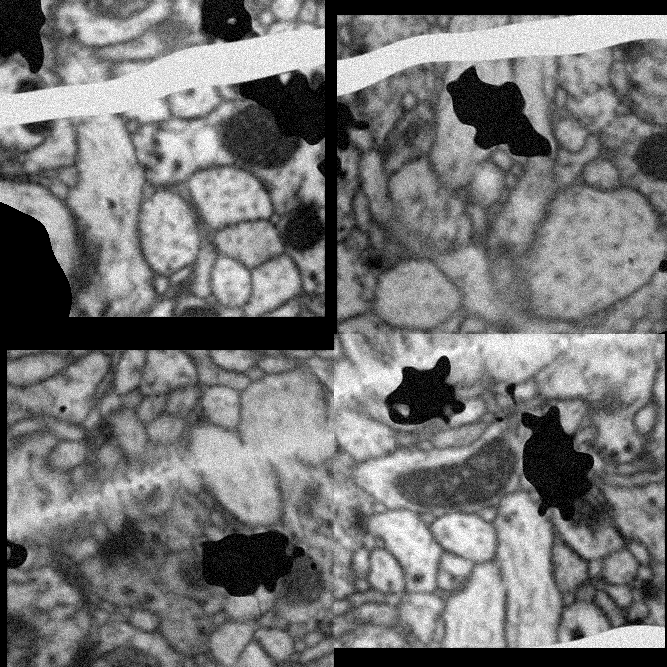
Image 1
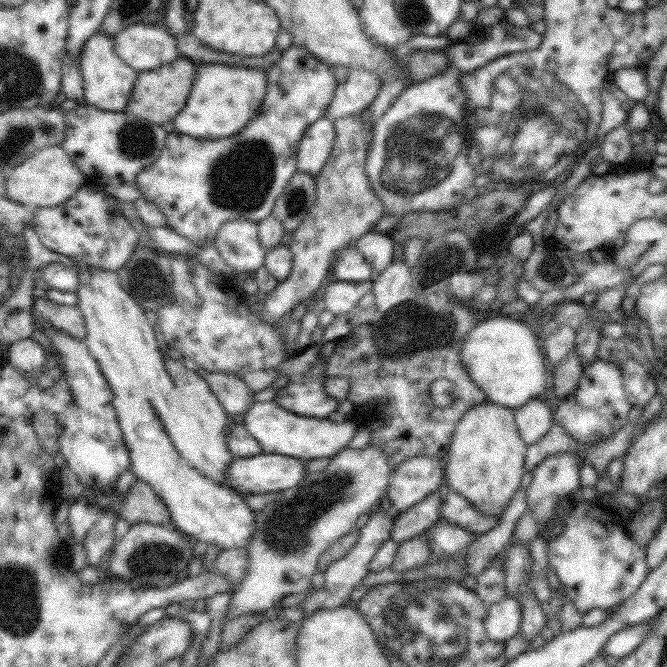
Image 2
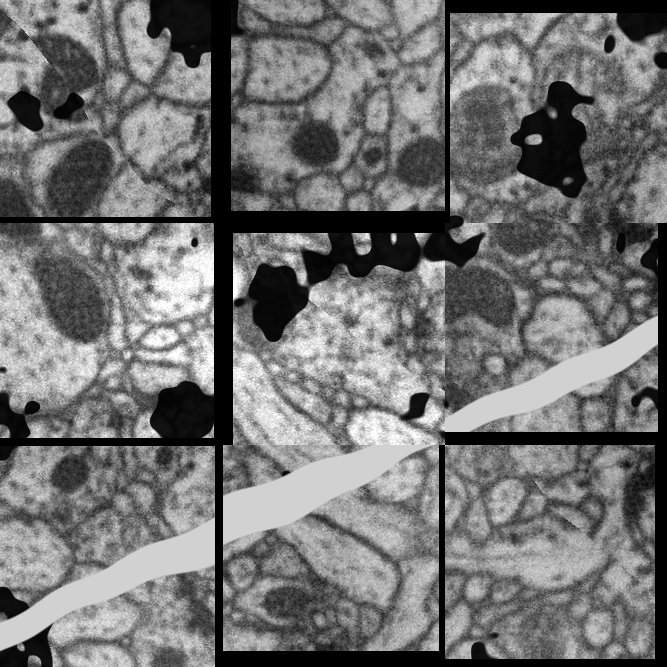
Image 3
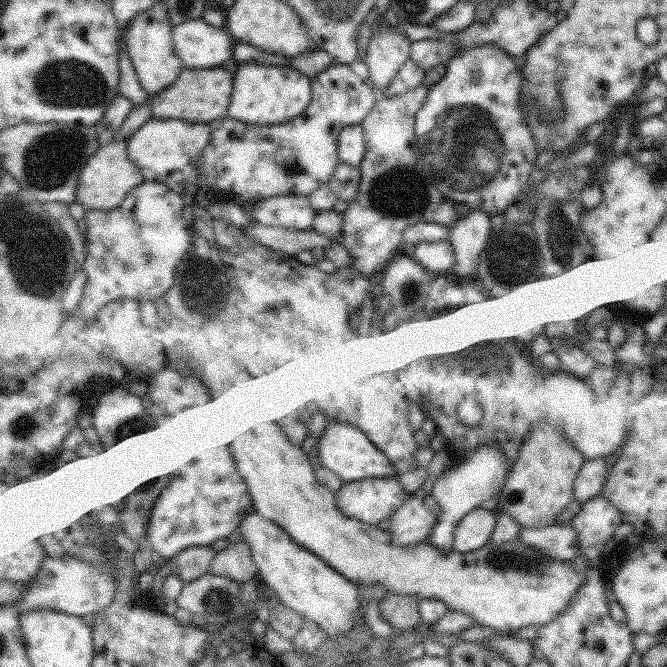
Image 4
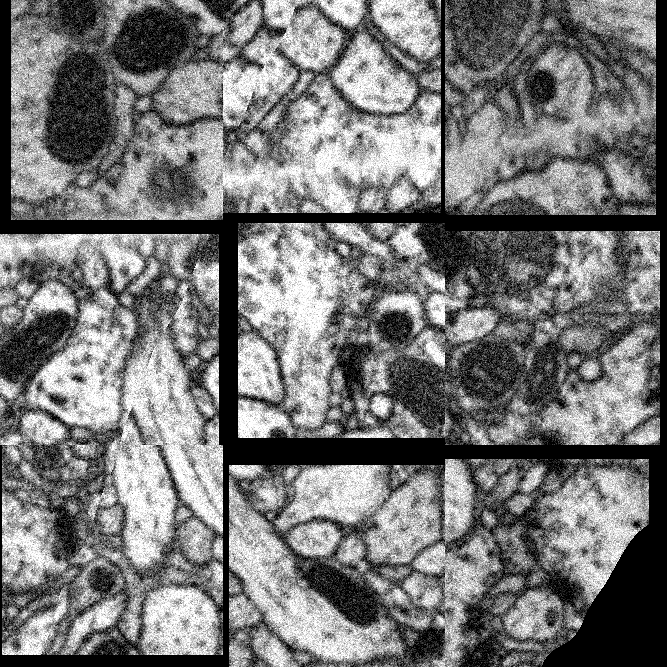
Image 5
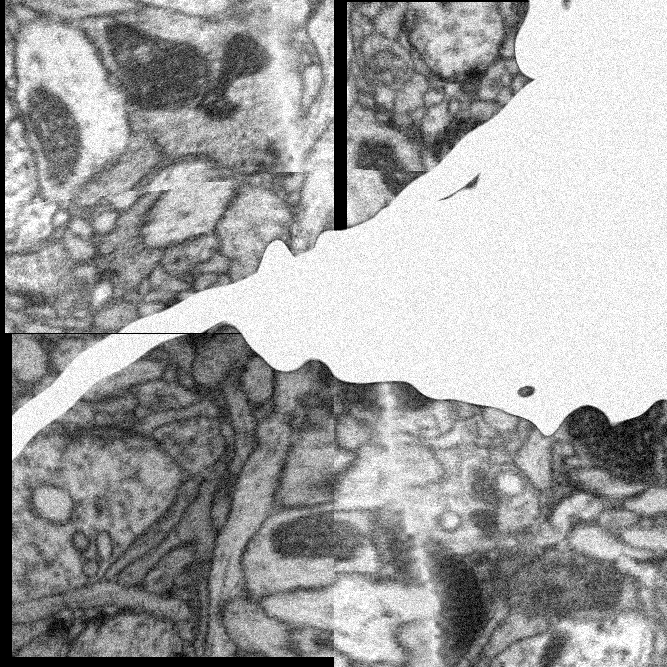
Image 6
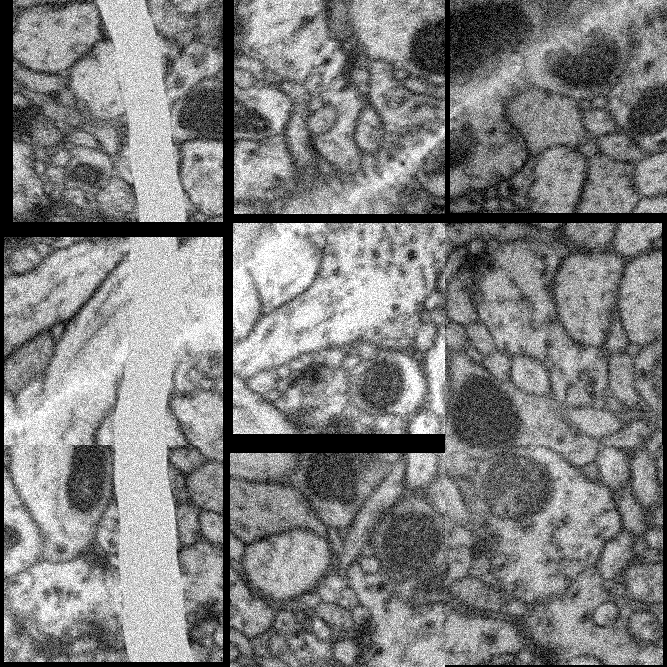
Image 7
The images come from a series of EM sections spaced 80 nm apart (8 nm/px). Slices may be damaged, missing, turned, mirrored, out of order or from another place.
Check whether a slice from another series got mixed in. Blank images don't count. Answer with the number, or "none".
6

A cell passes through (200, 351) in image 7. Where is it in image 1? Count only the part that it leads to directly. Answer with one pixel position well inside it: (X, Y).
(467, 534)

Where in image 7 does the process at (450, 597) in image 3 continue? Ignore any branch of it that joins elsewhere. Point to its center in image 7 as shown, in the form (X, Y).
(34, 357)

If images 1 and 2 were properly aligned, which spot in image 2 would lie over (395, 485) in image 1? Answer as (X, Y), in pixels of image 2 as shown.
(362, 470)

